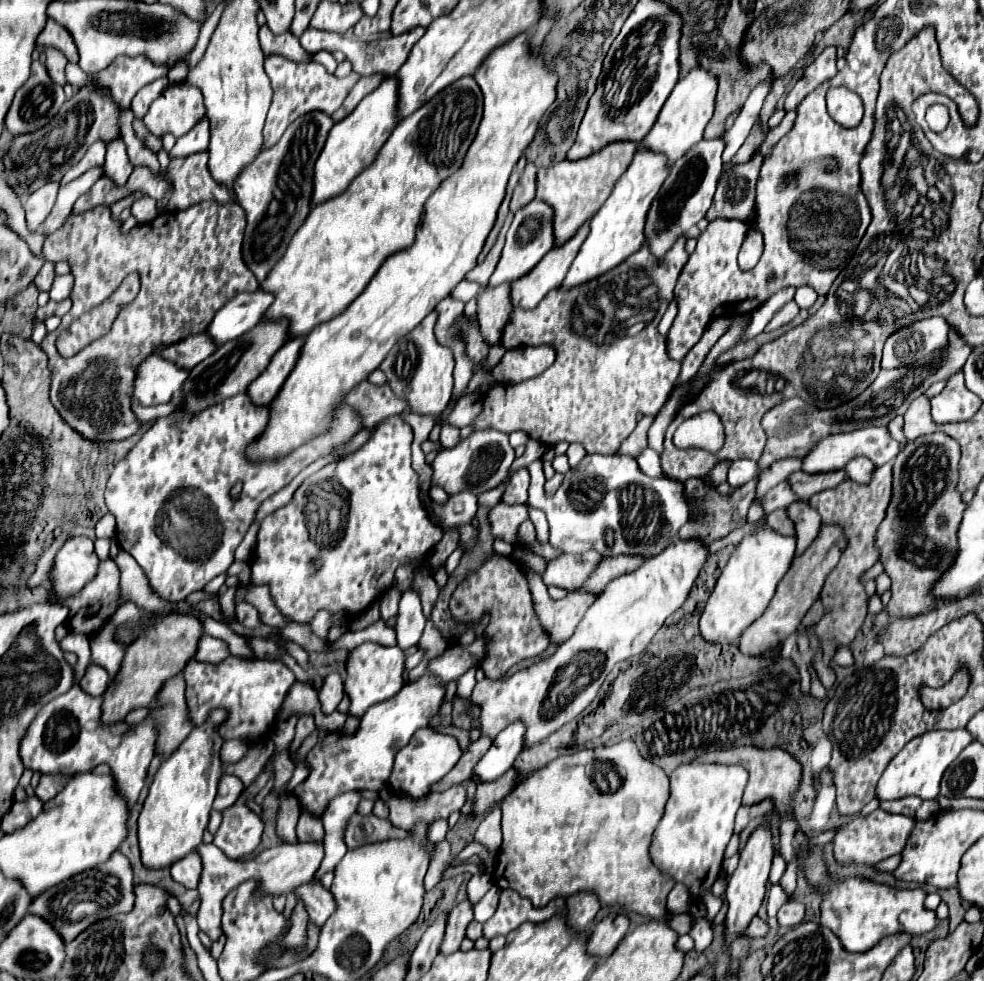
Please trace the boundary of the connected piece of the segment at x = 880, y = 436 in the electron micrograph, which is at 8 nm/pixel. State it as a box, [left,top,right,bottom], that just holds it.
[803,426,899,474]

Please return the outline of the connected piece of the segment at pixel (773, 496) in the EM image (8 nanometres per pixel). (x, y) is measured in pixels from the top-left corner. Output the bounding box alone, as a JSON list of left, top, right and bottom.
[763,482,795,514]

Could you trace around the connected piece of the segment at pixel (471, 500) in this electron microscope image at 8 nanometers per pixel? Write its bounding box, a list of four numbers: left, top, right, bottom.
[437,494,477,526]

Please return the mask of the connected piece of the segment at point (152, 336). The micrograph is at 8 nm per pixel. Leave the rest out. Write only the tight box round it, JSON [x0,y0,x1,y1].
[41,200,259,442]

